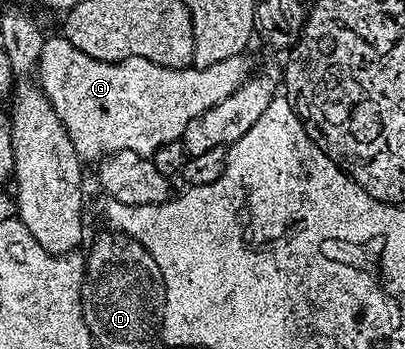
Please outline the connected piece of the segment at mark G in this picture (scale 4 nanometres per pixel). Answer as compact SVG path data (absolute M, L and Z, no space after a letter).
M64 35L49 36L43 42L43 50L39 54L39 62L35 79L47 94L55 114L63 122L71 142L75 146L82 161L100 161L116 152L134 152L137 155L152 157L159 146L172 140L180 140L183 130L187 130L187 122L191 118L199 118L203 110L211 110L223 98L235 94L239 86L249 79L251 69L244 55L227 58L227 62L217 62L215 66L199 68L164 68L147 58L132 56L126 60L96 60L83 50L75 50Z

